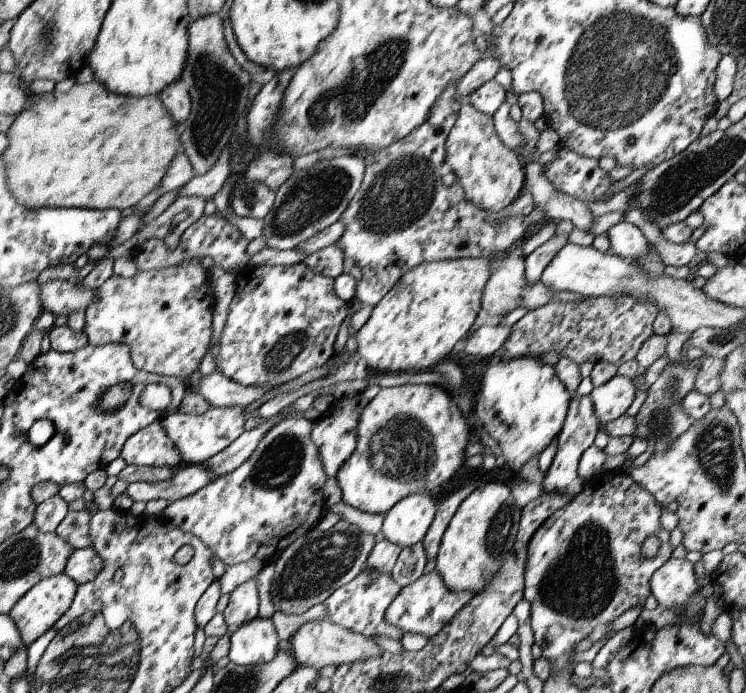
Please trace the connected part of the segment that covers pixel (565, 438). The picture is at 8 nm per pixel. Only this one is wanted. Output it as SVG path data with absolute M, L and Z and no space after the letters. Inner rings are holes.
M572 394L565 422L558 435L557 452L548 471L544 474L542 481L544 492L558 492L558 494L576 496L583 489L585 481L578 474L577 466L582 453L593 445L594 438L599 431L598 424L599 418L596 418L596 414L594 414L594 406L592 406L590 395L577 396Z

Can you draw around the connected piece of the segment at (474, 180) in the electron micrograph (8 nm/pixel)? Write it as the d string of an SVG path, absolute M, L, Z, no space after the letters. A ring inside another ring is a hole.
M468 100L462 102L456 122L446 138L445 162L450 164L464 187L465 200L486 209L486 212L500 212L523 192L522 160L498 138L493 116L482 114Z

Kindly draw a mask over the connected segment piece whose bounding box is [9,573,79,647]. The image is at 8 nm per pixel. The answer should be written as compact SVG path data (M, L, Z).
M62 573L40 580L36 586L32 586L32 588L16 602L16 606L11 610L9 616L14 621L14 624L16 624L22 642L26 644L26 647L38 641L44 633L47 633L48 630L68 612L68 609L71 608L72 601L75 600L78 590L79 586L75 579Z

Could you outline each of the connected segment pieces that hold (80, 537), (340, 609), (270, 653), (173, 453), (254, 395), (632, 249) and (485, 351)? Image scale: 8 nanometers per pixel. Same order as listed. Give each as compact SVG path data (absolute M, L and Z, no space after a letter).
M84 509L81 511L68 511L66 518L56 527L55 533L60 538L66 539L74 549L90 548L90 519L89 512Z
M362 569L362 572L342 588L338 588L323 602L328 610L327 617L338 626L343 626L355 633L363 634L367 637L376 636L380 630L378 626L385 620L385 612L392 600L400 594L402 587L392 580L391 574L378 574L372 570Z
M256 616L230 634L229 658L240 666L254 666L274 660L278 654L278 635L271 620Z
M155 421L128 438L120 453L128 465L168 467L183 465L180 451L168 438L161 421Z
M218 371L202 377L198 384L198 393L215 407L242 406L246 408L264 397L270 390L272 388L268 386L242 386Z
M618 222L608 230L606 236L610 241L607 253L622 258L642 258L650 252L650 243L642 231L633 223Z
M503 324L483 325L465 340L464 352L472 356L482 356L482 358L494 357L506 339L510 338L511 330L512 326Z

